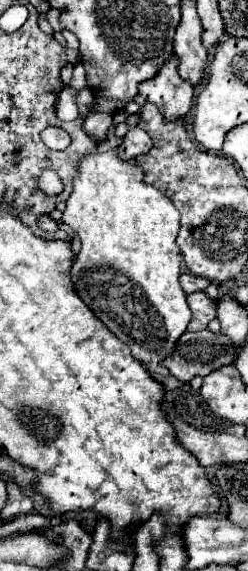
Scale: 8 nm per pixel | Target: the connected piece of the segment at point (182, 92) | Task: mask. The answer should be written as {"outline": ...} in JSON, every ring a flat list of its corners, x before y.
{"outline":[[175,55,161,67,157,77,139,85,139,95,157,105,165,121,185,117,193,105,193,87,179,77]]}

